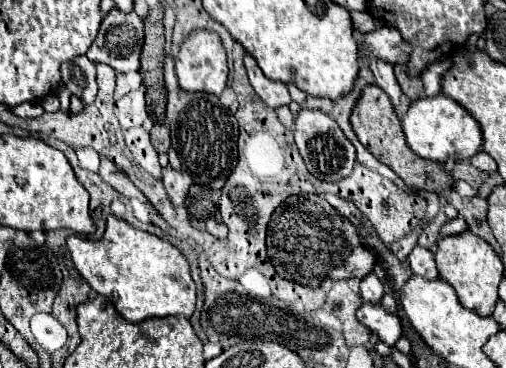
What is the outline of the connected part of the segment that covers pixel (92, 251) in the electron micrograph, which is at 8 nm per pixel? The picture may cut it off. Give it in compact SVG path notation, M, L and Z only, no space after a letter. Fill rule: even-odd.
M107 218L107 228L101 240L85 240L79 236L67 238L67 248L77 272L89 286L105 296L127 322L143 322L153 316L191 316L195 310L195 284L189 276L187 258L149 232L129 226L125 220Z

